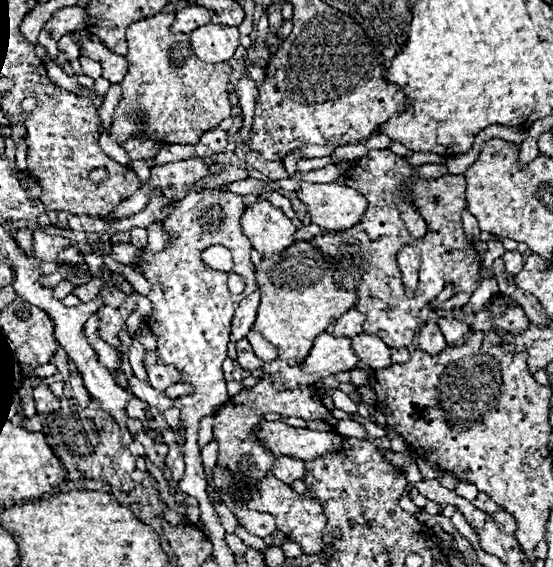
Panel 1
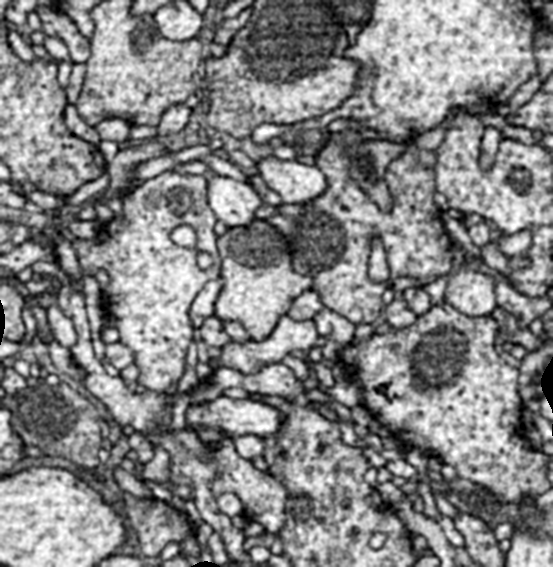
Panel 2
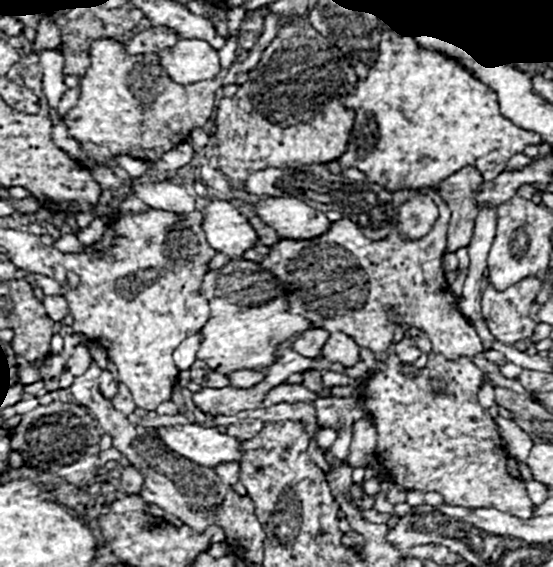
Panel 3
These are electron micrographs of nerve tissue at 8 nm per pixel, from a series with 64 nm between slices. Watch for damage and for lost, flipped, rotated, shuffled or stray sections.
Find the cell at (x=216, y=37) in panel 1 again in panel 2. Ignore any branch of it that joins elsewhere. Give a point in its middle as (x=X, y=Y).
(x=179, y=22)

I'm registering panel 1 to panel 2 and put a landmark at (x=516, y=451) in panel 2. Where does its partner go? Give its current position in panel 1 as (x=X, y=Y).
(x=550, y=474)

